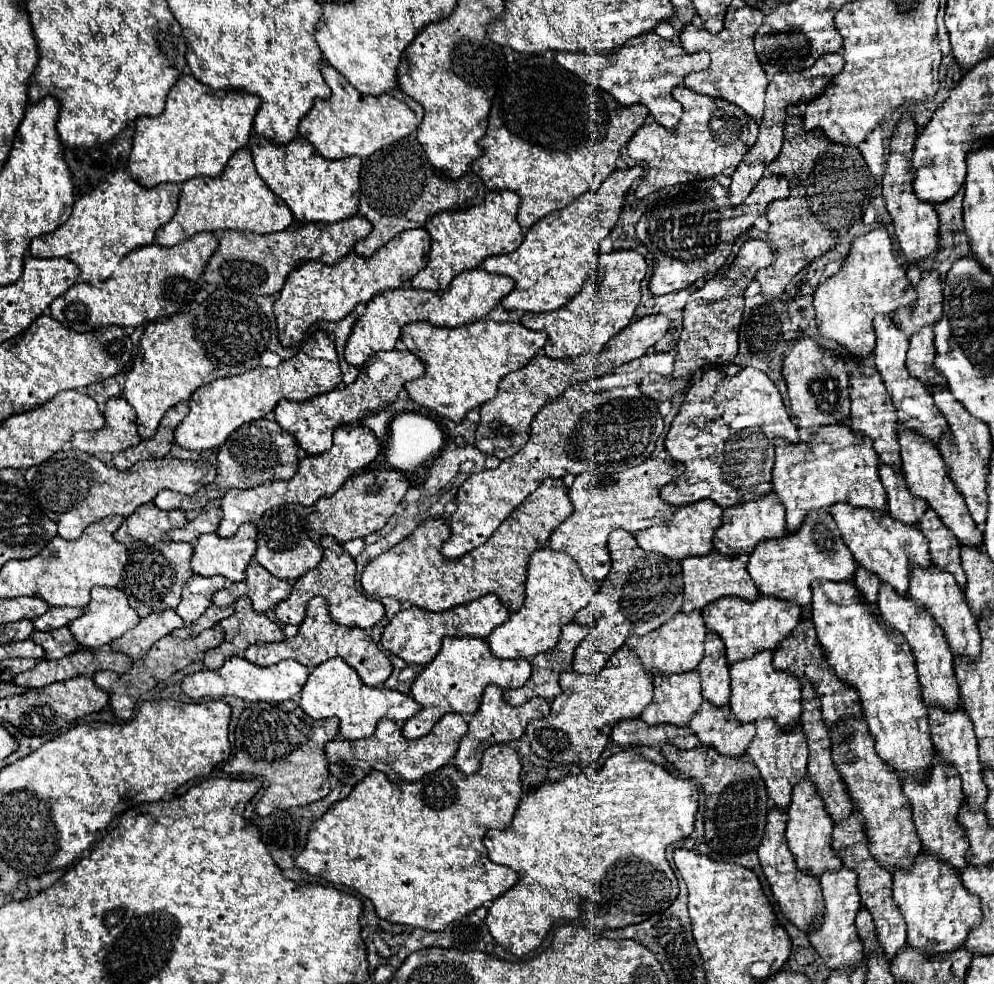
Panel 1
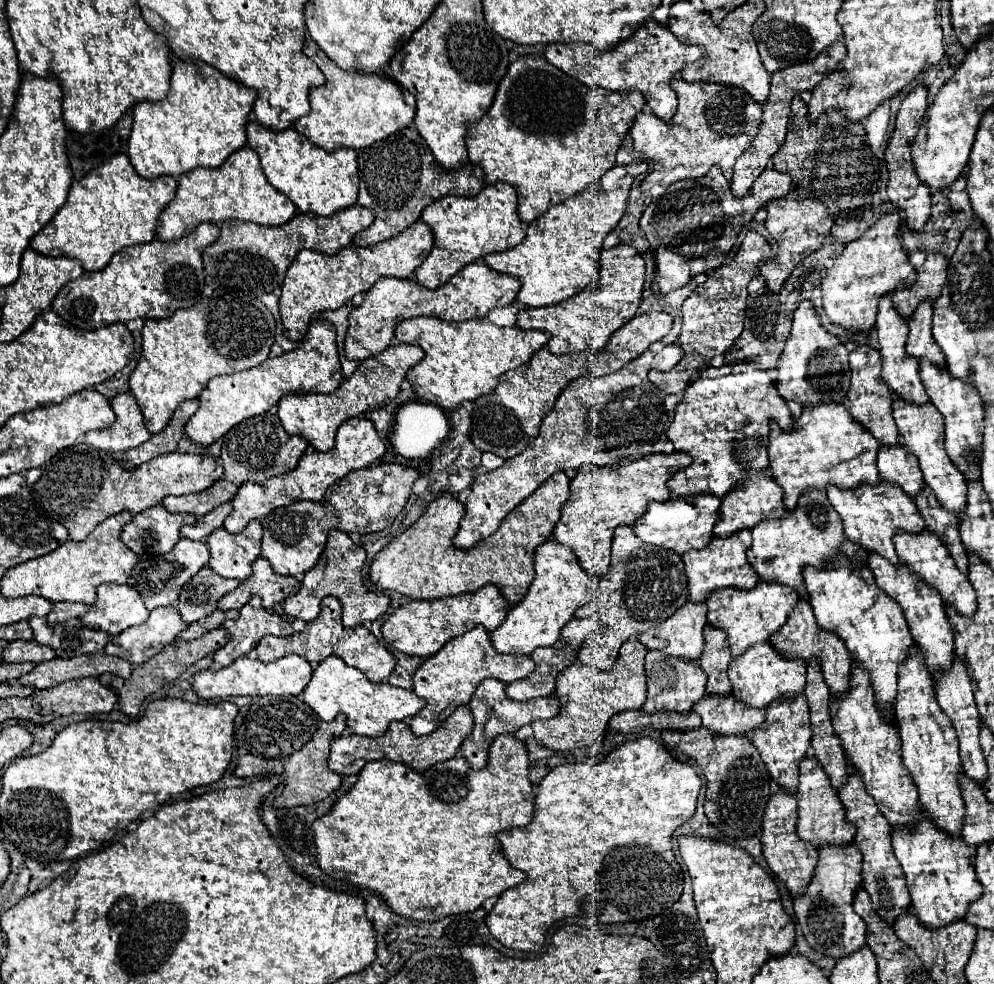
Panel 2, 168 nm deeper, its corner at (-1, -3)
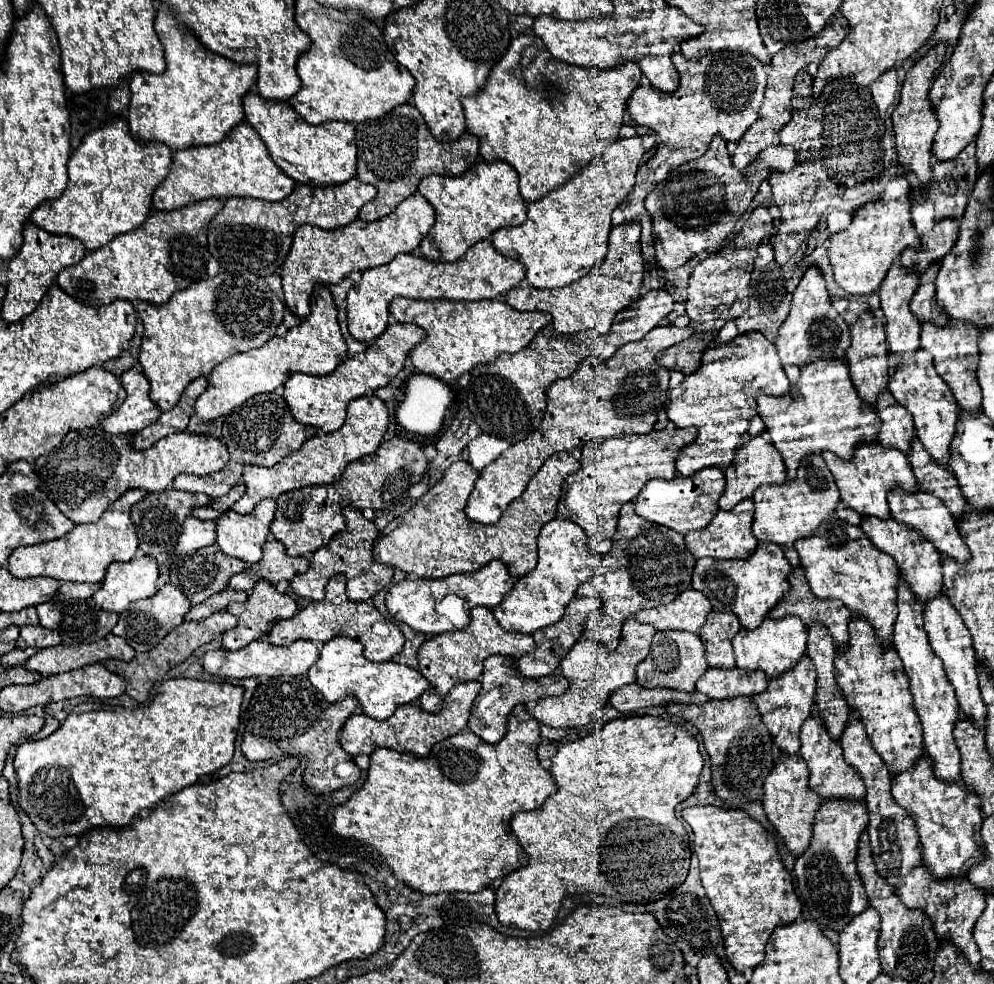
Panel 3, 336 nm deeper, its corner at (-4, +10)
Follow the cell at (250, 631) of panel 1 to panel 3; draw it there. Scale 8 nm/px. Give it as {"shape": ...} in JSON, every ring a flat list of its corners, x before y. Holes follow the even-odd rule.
{"shape":[[259,581,255,585,255,589,249,593,249,599,245,603,231,603,231,605,227,605,227,611,237,617,239,625,235,629,223,633,223,647,227,651,235,651,235,649,241,649,241,647,245,647,247,643,255,641,255,639,267,637,267,633,271,631,271,627,273,627,275,621,291,619,297,613,297,603,289,595,279,593,271,583]]}

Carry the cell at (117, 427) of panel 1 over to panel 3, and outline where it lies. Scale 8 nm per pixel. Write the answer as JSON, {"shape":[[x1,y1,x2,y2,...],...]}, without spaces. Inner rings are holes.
{"shape":[[129,369,121,375,121,383,127,391,127,399,119,409,103,419,103,429,113,435,127,435,141,431,155,423,161,415,159,407,149,399,149,381,139,369]]}

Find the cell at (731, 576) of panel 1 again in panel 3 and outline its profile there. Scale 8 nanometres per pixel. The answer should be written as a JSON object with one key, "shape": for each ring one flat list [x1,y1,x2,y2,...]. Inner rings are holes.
{"shape":[[745,499,743,503,737,503,735,509,731,511,719,511,713,521,699,529,699,531,689,531,685,535,685,543,687,549,695,555,695,557,713,557,713,559,747,559,755,547,757,547,757,539,751,533,751,523,753,523,753,499]]}

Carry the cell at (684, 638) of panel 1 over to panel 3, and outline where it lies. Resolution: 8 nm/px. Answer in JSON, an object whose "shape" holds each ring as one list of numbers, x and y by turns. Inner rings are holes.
{"shape":[[687,589,681,595,677,595,675,601,671,601,669,605,639,611,635,617,637,621,655,625,661,631,679,629,695,633,705,623,709,611,711,611,709,599,695,589]]}

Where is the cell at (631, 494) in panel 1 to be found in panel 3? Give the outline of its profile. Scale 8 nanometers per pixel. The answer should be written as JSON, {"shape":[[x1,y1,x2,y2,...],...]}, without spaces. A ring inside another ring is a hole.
{"shape":[[695,427,663,429,647,435,633,435,623,439,607,439,605,443,589,441,583,447,581,469,567,477,561,489,557,511,561,517,575,521,587,535,587,545,605,555,611,549,611,539,617,529,619,509,623,503,633,501,649,479,673,479,675,459,679,451,697,437]]}

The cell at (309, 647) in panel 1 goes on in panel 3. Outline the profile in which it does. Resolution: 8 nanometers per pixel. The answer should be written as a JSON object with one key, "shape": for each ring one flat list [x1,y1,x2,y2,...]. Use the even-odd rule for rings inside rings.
{"shape":[[337,573,329,579,325,587,325,599,323,601,313,601,299,613,295,613,291,619,277,621,269,633,269,643,273,645,291,645,297,639,309,639,309,641,321,641,327,643,333,637,353,637,359,639,365,647,363,655,369,661,391,661,393,655,397,655,403,649,403,633,399,631,397,625,391,623,387,625,387,619,371,605,371,603,355,603,349,601,345,593,345,575]]}

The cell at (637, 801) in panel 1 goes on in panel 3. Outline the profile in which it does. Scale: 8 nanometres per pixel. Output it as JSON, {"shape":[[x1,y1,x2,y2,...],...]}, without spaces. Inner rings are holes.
{"shape":[[651,715,617,717,617,719,607,721,605,727,599,733,595,733,595,735,590,733,589,737,585,737,585,739,579,739,579,741,573,741,573,743,565,743,551,761,553,761,551,775,555,777,555,781,559,785,559,791,555,795,547,797,547,801,539,809,535,809,531,813,517,813,511,819,511,829,517,835,519,843,523,845,523,849,527,851,529,863,527,863,527,867,521,867,521,869,505,875,503,885,497,889,495,913,497,913,497,917,501,919,503,925,519,927,519,929,527,929,527,931,539,931,541,933,541,931,547,931,551,927,551,923,553,923,553,919,555,919,555,915,559,911,559,905,561,905,561,901,567,895,573,895,573,893,599,893,605,899,613,899,613,901,619,901,619,903,653,903,653,901,661,899,663,895,667,895,669,891,677,889,685,881,687,871,689,871,691,849,689,849,687,831,685,831,683,823,677,819,677,815,675,815,675,807,693,793,693,789,697,785,697,777,699,777,701,769,703,769,703,757,699,753,699,743,697,743,693,733,689,733,683,727,671,725,669,721,665,721,661,717,651,717]]}

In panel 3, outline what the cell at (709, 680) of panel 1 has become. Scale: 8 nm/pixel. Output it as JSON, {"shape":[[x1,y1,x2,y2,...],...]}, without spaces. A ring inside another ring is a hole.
{"shape":[[711,611,707,615,705,625,699,631,699,637,705,643,705,659,709,667,735,667,731,639,741,629,739,619,733,613,719,613]]}

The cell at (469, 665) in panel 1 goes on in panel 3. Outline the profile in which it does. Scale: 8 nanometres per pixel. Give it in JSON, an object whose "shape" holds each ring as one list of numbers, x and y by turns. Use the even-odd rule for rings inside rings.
{"shape":[[475,607,471,609,471,621,465,629,443,633,443,635,433,635,429,637,417,651,417,661,419,661,419,671,421,675,429,681,429,689,419,697,419,705,427,713,437,713,443,705,445,695,455,687,457,683,463,681,473,681,479,679,483,661,491,655,505,655,519,659,521,655,533,651,533,637,527,633,515,633,515,631,503,631,499,623,493,617,493,611,487,607]]}

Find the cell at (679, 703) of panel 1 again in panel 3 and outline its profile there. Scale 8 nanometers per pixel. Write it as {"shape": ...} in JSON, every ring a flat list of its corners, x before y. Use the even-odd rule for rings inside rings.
{"shape":[[657,631,651,651,637,669,637,683,643,687,669,687,677,691,693,691,695,681,709,669,705,661,705,647,697,633,683,631]]}

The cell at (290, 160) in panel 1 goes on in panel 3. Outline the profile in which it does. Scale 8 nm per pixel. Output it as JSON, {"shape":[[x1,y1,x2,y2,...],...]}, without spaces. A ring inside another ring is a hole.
{"shape":[[249,91,243,99,247,123,261,135,273,161,295,183,309,183,317,187,339,185,355,177,357,147,355,127,347,121,331,121,323,125,309,125,287,101,267,101,259,93]]}

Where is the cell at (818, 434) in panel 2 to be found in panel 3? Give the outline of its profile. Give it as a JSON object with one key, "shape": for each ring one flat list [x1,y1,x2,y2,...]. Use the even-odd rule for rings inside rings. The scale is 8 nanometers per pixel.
{"shape":[[817,359,801,369,799,381,781,397,757,395,757,411,765,423,767,435,783,455,787,477,793,479,799,461,809,453,833,451,841,459,851,459,859,443,875,441,881,423,875,423,875,413,863,409,845,359]]}

